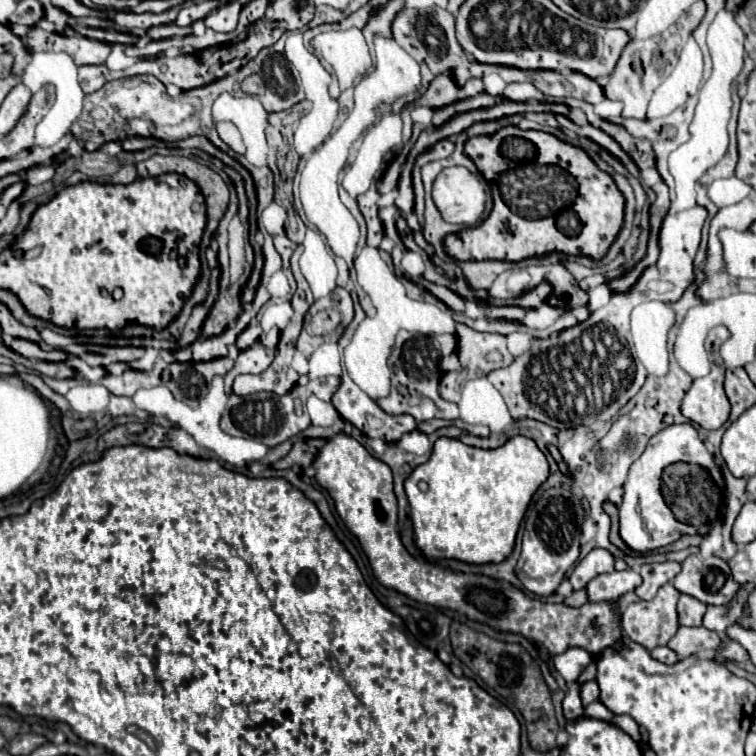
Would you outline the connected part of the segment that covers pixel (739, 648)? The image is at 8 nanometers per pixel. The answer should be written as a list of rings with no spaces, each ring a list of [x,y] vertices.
[[[729,641],[727,647],[721,647],[721,649],[717,651],[717,657],[715,657],[715,661],[719,661],[719,663],[721,663],[723,659],[735,659],[735,661],[743,663],[743,661],[749,661],[749,653],[747,653],[747,649],[743,649],[743,645],[739,645],[737,641]]]

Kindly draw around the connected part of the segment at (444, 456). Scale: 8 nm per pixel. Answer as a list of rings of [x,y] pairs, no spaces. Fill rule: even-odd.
[[[513,437],[499,449],[475,449],[463,445],[459,439],[439,439],[433,445],[433,455],[427,463],[419,465],[405,481],[405,493],[409,499],[411,519],[415,527],[417,547],[429,559],[457,559],[463,563],[485,565],[505,561],[515,547],[519,525],[525,517],[527,505],[533,493],[547,481],[549,463],[537,445],[527,437]],[[419,481],[427,483],[427,491],[419,489]]]

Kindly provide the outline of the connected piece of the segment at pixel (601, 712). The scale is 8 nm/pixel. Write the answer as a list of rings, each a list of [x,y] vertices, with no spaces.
[[[593,701],[591,705],[587,705],[585,707],[585,715],[601,719],[601,721],[611,721],[611,717],[613,717],[613,713],[605,705],[601,705],[599,701]]]

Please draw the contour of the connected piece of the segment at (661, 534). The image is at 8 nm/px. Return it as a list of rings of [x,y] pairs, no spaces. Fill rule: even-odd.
[[[683,423],[683,425],[669,425],[667,429],[659,431],[655,437],[651,437],[651,441],[647,443],[647,449],[643,451],[643,455],[631,465],[629,469],[629,477],[623,485],[623,503],[619,507],[619,535],[625,541],[625,545],[635,551],[635,553],[651,553],[659,547],[665,547],[673,541],[677,541],[683,535],[693,535],[697,533],[695,527],[689,527],[685,523],[679,523],[671,509],[665,505],[663,497],[661,497],[661,473],[667,465],[675,463],[675,461],[685,461],[685,463],[695,463],[701,465],[705,469],[711,471],[713,479],[717,483],[721,483],[719,477],[719,469],[713,461],[713,455],[705,449],[703,441],[699,439],[697,431],[693,425]],[[719,477],[719,479],[717,479]]]

